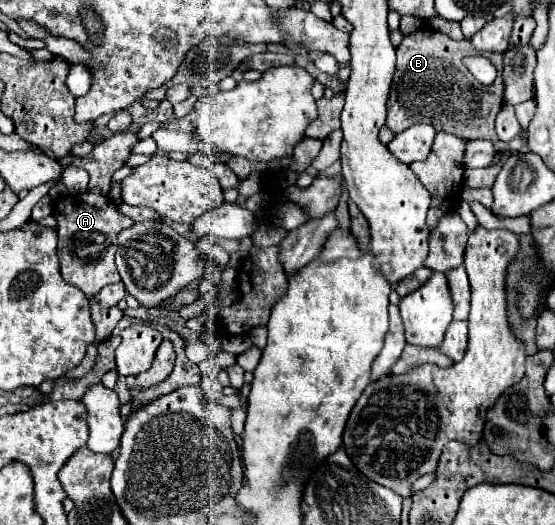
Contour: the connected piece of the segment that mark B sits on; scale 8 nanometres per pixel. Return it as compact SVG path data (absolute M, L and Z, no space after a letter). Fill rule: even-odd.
M420 28L418 32L406 36L396 50L396 76L394 76L394 96L388 98L388 120L386 126L392 132L404 132L414 124L436 124L436 132L452 132L464 140L486 138L496 142L494 120L498 114L498 102L502 110L502 94L504 94L504 54L500 52L480 52L472 48L470 40L456 42L450 36L436 32L432 28ZM484 54L498 68L498 76L494 84L480 84L462 64L464 56Z

